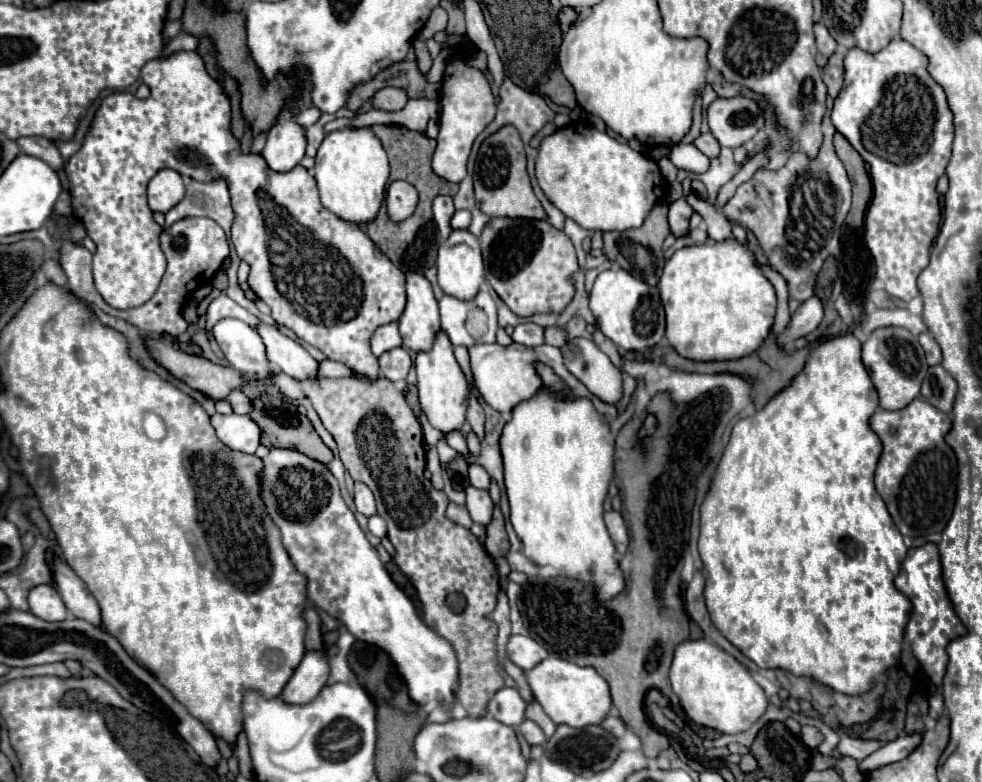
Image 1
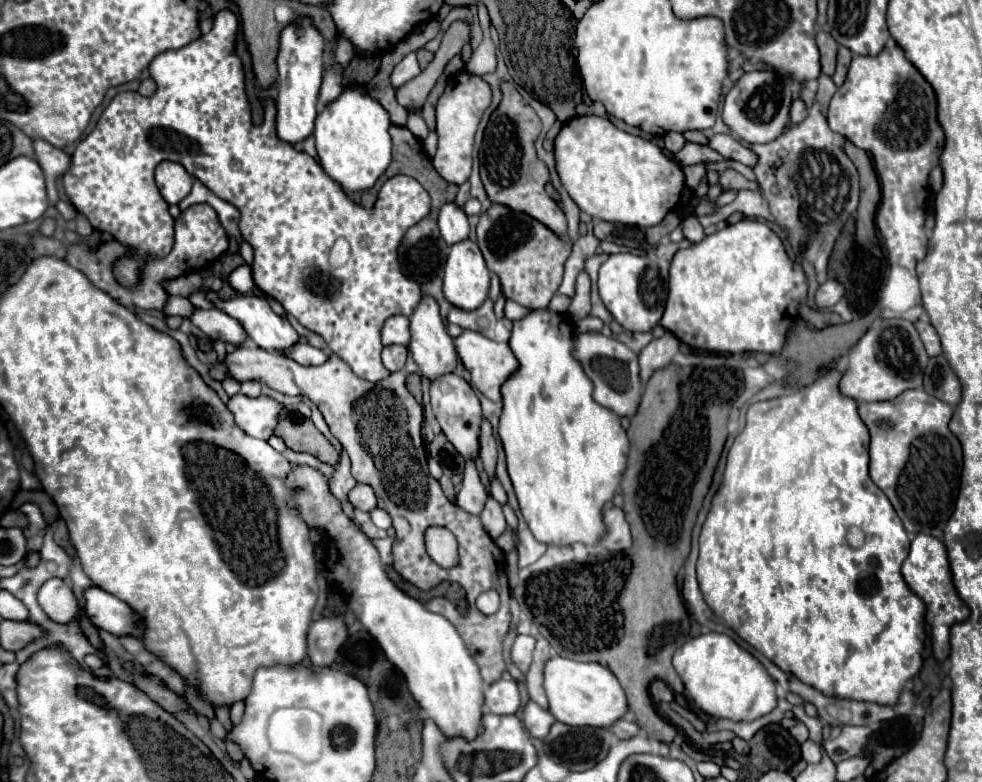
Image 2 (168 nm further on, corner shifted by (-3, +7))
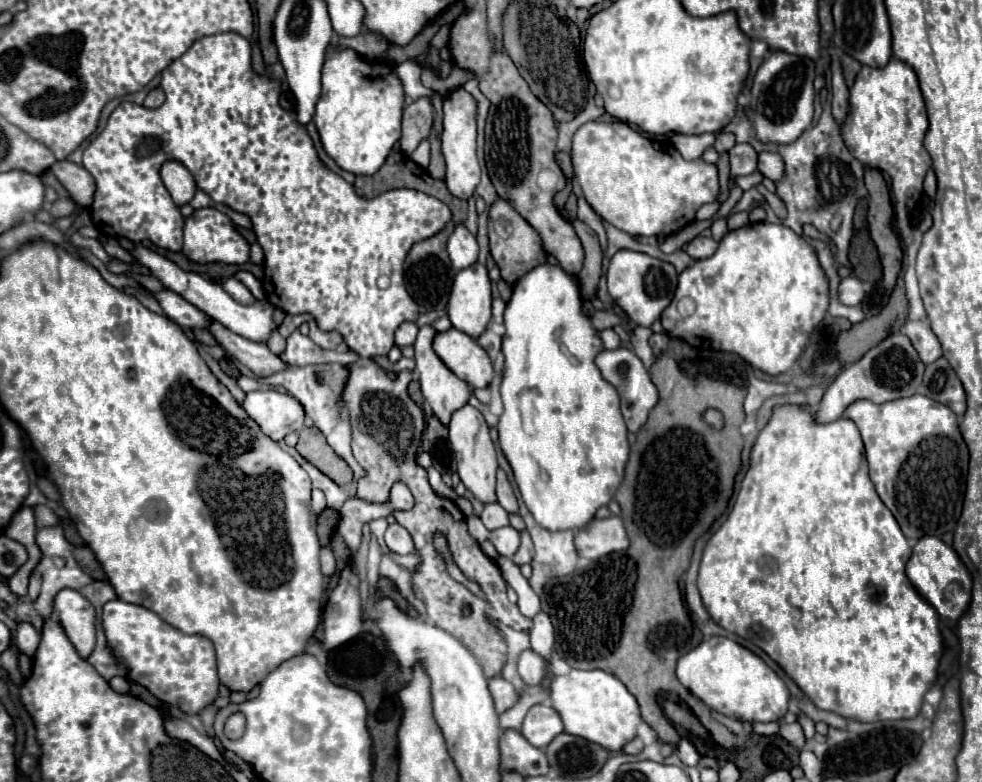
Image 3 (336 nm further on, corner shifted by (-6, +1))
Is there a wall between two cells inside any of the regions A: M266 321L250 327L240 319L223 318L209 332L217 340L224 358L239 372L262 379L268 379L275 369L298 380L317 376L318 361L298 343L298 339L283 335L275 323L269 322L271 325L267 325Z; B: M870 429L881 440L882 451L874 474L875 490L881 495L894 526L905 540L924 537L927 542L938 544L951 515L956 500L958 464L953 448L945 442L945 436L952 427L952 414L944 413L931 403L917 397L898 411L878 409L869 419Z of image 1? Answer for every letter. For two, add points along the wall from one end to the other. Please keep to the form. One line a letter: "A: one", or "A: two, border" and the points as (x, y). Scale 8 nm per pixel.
A: two, border (253, 328), (264, 345), (266, 358), (275, 368)
B: one

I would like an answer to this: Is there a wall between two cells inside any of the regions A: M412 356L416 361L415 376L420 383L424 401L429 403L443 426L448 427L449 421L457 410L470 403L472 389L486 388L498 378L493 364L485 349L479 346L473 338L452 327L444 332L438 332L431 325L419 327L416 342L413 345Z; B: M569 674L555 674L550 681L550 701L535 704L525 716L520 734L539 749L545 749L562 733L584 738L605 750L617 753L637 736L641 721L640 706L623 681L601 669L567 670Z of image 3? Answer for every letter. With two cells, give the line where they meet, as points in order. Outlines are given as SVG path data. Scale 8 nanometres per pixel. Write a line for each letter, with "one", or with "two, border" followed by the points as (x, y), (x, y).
A: two, border (436, 331), (431, 339), (432, 350), (453, 373), (472, 388)
B: two, border (549, 702), (558, 713), (564, 732)

